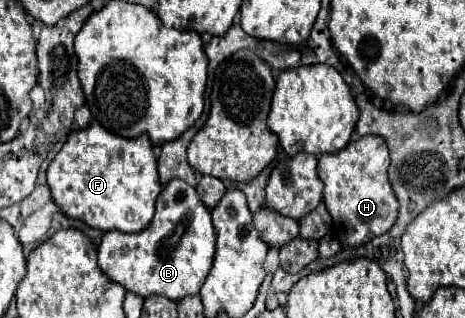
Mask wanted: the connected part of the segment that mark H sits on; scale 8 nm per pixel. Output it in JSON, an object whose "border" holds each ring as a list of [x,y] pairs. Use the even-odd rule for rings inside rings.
{"border":[[[363,136],[357,142],[349,142],[347,148],[339,150],[339,152],[329,152],[329,154],[321,154],[319,156],[319,178],[325,184],[323,190],[323,202],[333,218],[333,234],[339,238],[341,244],[347,246],[361,246],[365,242],[369,242],[375,236],[385,234],[397,218],[397,200],[395,194],[391,190],[389,178],[387,178],[387,168],[389,168],[389,150],[387,144],[381,136]]]}

